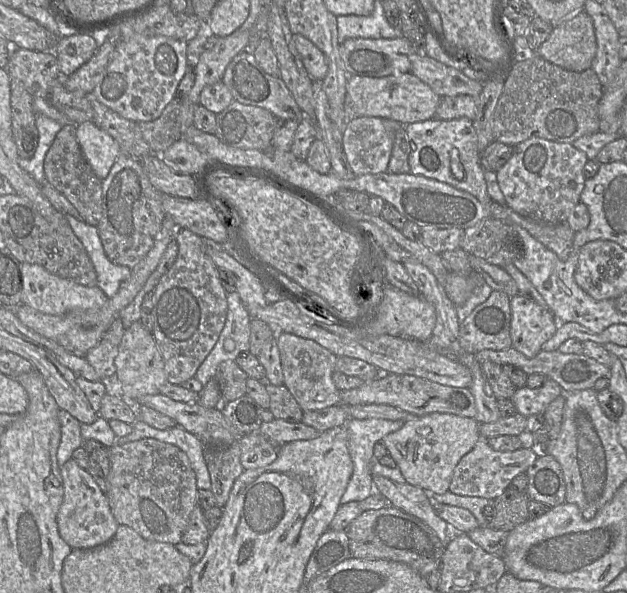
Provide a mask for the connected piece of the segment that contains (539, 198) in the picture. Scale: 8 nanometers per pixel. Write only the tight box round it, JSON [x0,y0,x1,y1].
[497,137,587,224]

